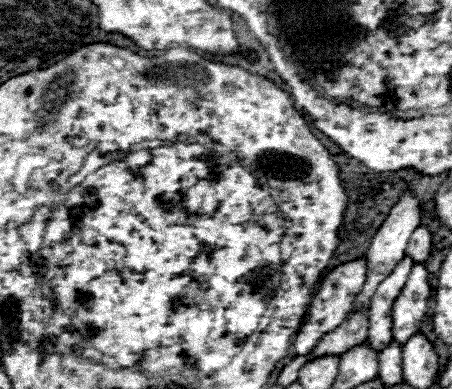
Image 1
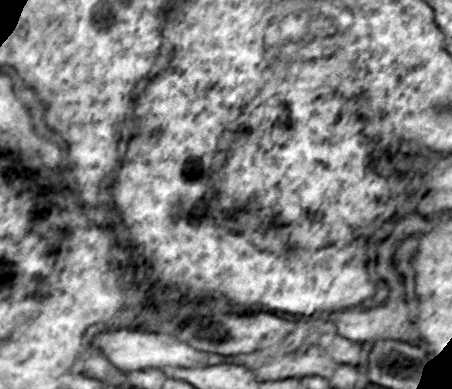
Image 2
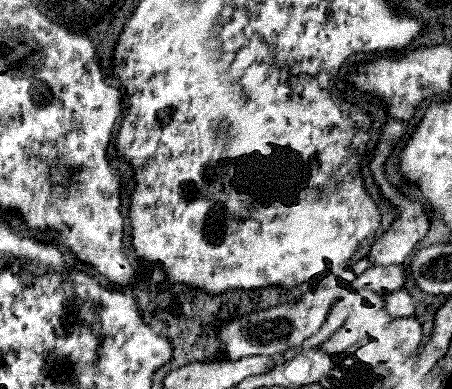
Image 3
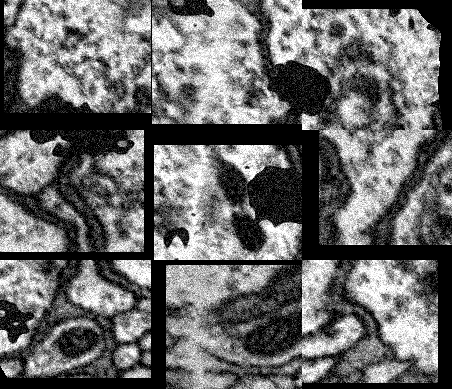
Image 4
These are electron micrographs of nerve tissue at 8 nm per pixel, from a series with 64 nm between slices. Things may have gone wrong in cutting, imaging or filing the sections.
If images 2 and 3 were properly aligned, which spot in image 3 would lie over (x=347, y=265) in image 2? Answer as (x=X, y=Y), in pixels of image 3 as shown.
(x=362, y=199)

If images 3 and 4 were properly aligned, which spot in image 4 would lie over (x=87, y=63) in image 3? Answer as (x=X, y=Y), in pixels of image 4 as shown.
(x=288, y=10)

